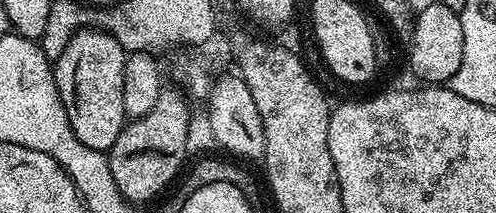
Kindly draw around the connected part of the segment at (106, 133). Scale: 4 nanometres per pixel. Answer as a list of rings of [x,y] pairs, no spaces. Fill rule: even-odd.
[[[88,26],[83,30],[74,32],[70,38],[66,50],[62,51],[60,57],[54,61],[54,75],[58,94],[66,106],[66,114],[70,118],[70,126],[74,134],[78,134],[78,142],[82,146],[90,146],[90,150],[98,150],[107,154],[118,142],[118,134],[124,132],[126,117],[122,106],[122,78],[124,77],[125,50],[118,43],[111,31],[95,32],[95,27]]]

